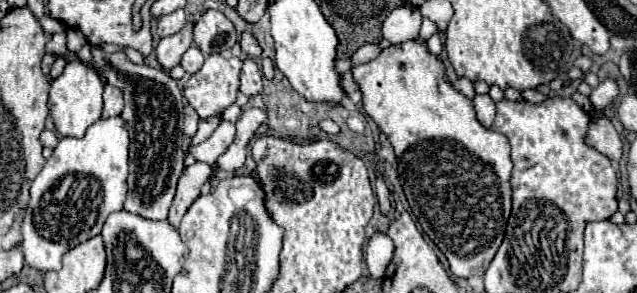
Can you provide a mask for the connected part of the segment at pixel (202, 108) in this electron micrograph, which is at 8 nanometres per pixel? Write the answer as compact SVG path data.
M211 54L203 68L191 74L183 86L183 94L201 118L223 114L223 110L235 102L241 66L243 62L235 56L227 60L221 54Z

